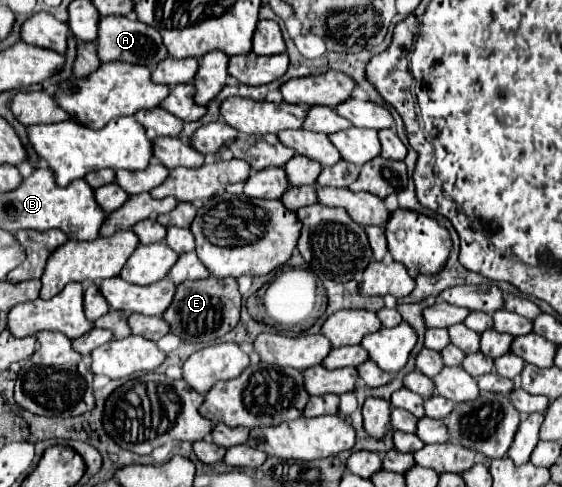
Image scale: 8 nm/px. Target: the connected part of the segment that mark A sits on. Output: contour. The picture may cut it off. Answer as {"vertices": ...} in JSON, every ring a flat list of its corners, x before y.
{"vertices":[[102,17,100,19,100,27,98,27,98,57,102,63,110,63,110,61,124,61,124,63,140,63,146,67,156,67,156,63,168,59,168,51,162,43,160,33,150,27,144,25,136,19,128,19,128,17]]}

